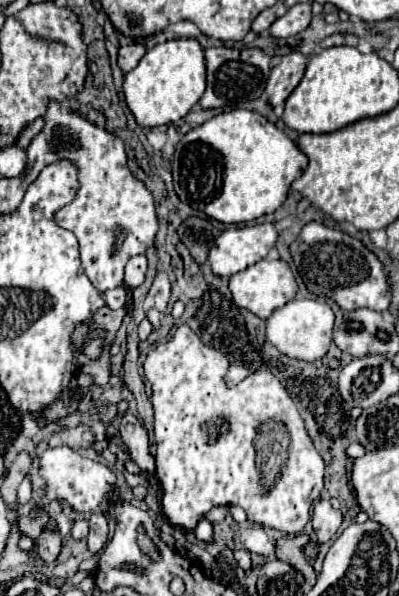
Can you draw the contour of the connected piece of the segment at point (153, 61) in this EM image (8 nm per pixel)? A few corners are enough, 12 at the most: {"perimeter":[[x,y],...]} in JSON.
{"perimeter":[[168,40],[124,76],[142,128],[184,118],[206,90],[198,40]]}

